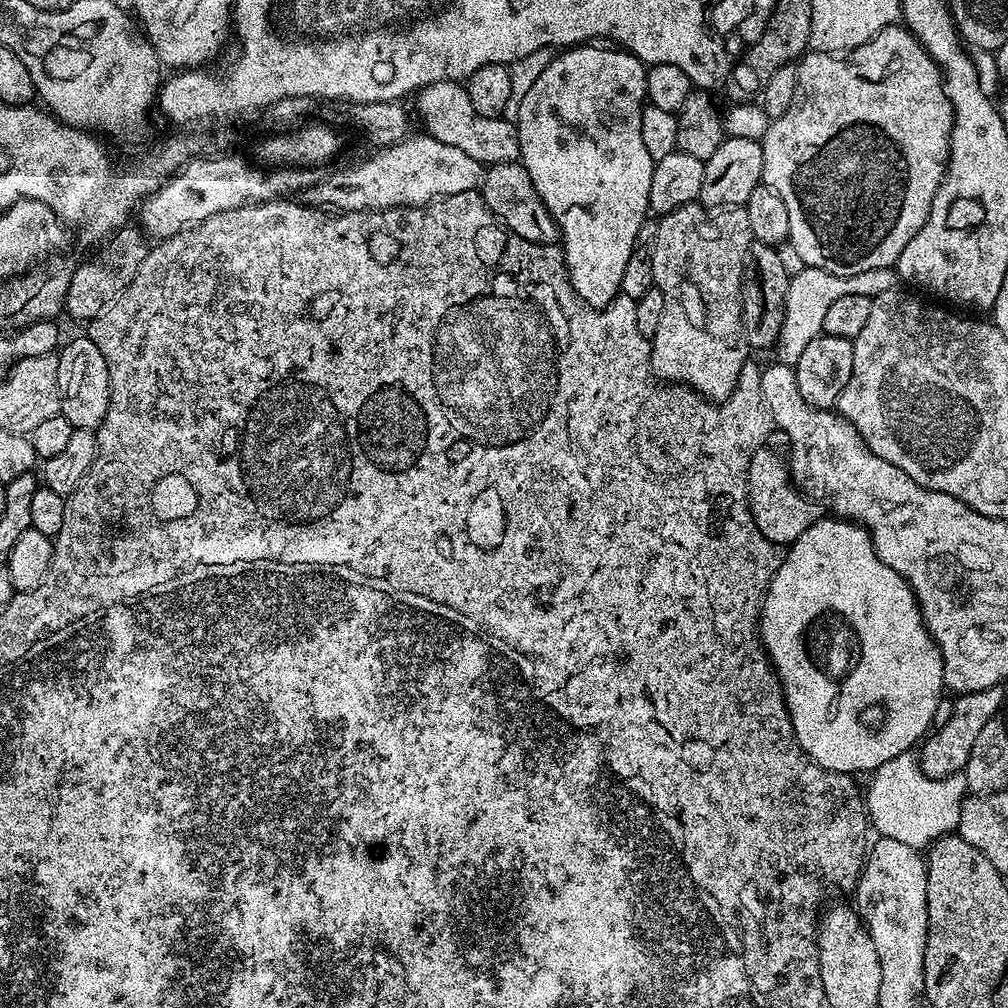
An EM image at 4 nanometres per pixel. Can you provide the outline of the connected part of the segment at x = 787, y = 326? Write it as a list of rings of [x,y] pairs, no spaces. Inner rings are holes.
[[[804,267],[802,271],[795,273],[788,282],[784,321],[780,339],[774,345],[775,359],[779,363],[795,366],[798,358],[802,358],[802,350],[806,350],[806,346],[810,346],[810,342],[815,336],[821,335],[822,317],[838,298],[843,298],[845,294],[866,294],[871,297],[886,294],[893,291],[897,284],[898,277],[895,267],[866,270],[862,274],[853,276],[839,276],[830,274],[826,270]]]

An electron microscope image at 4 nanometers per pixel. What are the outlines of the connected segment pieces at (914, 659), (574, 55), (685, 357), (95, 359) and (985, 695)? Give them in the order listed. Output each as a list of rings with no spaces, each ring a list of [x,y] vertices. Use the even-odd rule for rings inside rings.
[[[821,518],[806,534],[787,545],[784,560],[764,593],[758,631],[784,691],[796,740],[805,757],[818,766],[831,772],[872,774],[884,762],[915,749],[932,728],[934,708],[946,692],[942,654],[924,625],[920,604],[911,586],[878,558],[870,534],[859,524],[839,518]],[[816,608],[836,608],[840,620],[848,616],[852,632],[860,636],[864,656],[856,660],[856,672],[852,672],[844,684],[828,684],[828,680],[816,672],[816,668],[828,668],[828,664],[816,664],[816,656],[812,656],[812,664],[808,664],[804,628],[808,628],[808,620],[816,620],[816,616],[812,616]]]
[[[589,42],[553,55],[550,66],[542,70],[538,82],[534,82],[534,86],[530,86],[529,92],[526,93],[526,98],[522,98],[514,123],[520,143],[519,163],[523,164],[530,174],[530,182],[534,182],[534,190],[538,190],[538,198],[542,198],[546,210],[550,210],[554,222],[560,227],[560,240],[564,264],[568,268],[568,281],[590,306],[604,308],[615,296],[621,295],[622,270],[626,270],[626,261],[630,259],[630,254],[640,238],[640,229],[645,227],[644,215],[649,215],[650,212],[648,199],[654,161],[650,158],[650,150],[646,150],[646,142],[642,142],[642,112],[648,99],[648,68],[634,54],[623,51],[619,47],[595,48],[596,46],[595,43]]]
[[[697,202],[687,204],[673,212],[665,212],[659,217],[660,224],[655,225],[656,237],[652,239],[652,265],[654,266],[653,285],[662,294],[666,307],[662,309],[662,323],[658,326],[658,334],[650,338],[652,345],[652,370],[661,381],[679,382],[687,384],[693,392],[699,392],[701,396],[712,402],[719,402],[729,396],[736,388],[738,378],[742,374],[742,366],[749,363],[750,349],[748,340],[744,337],[744,260],[749,259],[750,249],[754,243],[750,230],[750,218],[746,218],[746,210],[743,206],[737,206],[731,210],[712,211]]]
[[[80,334],[77,340],[72,340],[59,349],[58,355],[58,390],[60,391],[60,415],[72,423],[73,428],[99,428],[106,418],[106,410],[110,410],[110,374],[106,366],[106,358],[102,358],[102,350],[87,334]]]
[[[997,686],[957,695],[954,700],[953,716],[946,722],[946,726],[935,729],[919,745],[918,759],[921,771],[934,779],[944,779],[956,773],[963,773],[966,762],[970,758],[970,750],[974,750],[974,742],[982,726],[995,719],[999,713],[996,711],[1004,704],[1004,690],[1003,687]]]

